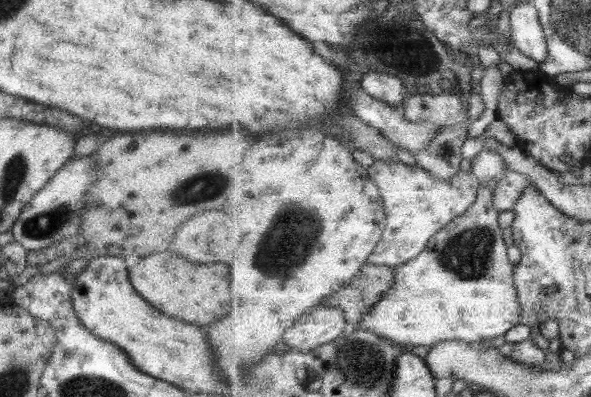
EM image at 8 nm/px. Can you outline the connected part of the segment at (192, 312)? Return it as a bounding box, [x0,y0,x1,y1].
[129,249,231,325]

